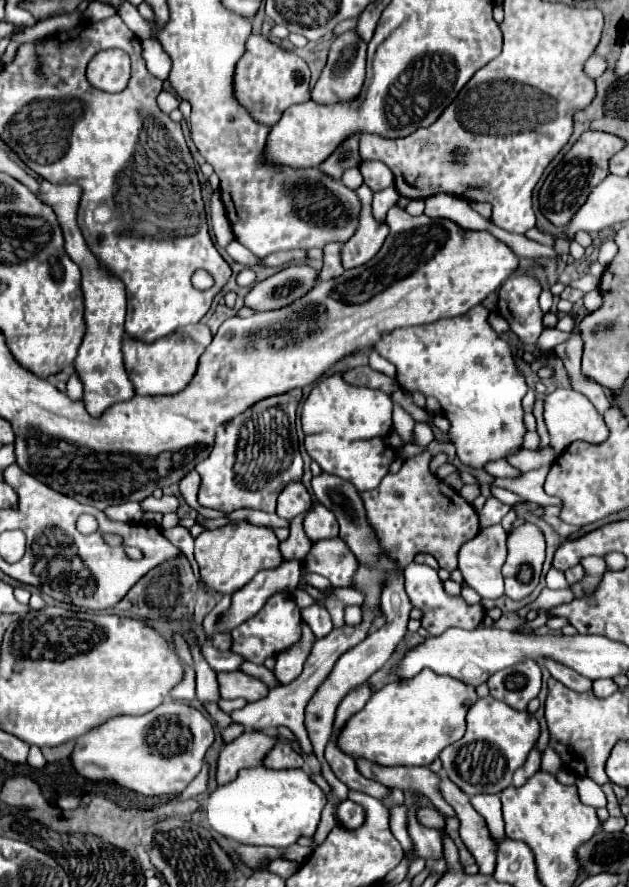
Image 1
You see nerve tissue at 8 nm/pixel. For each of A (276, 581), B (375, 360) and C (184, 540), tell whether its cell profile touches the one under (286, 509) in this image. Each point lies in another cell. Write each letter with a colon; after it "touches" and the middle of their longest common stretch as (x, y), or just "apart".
A: apart
B: apart
C: apart

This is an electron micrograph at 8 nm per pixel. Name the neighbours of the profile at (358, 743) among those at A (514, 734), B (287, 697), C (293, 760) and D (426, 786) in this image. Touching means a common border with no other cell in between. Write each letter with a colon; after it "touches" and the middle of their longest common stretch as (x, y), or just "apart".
A: touches (463, 734)
B: apart
C: apart
D: touches (390, 765)

